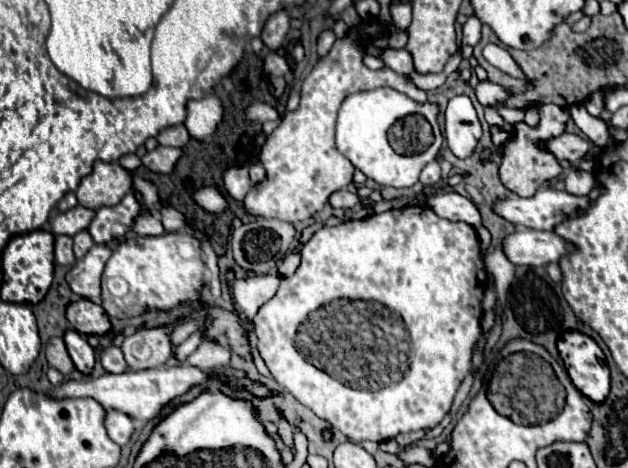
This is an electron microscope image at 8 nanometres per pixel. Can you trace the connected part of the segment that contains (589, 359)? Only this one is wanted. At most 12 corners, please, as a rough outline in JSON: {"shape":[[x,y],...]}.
{"shape":[[565,332],[557,348],[575,388],[595,404],[609,396],[597,342]]}

